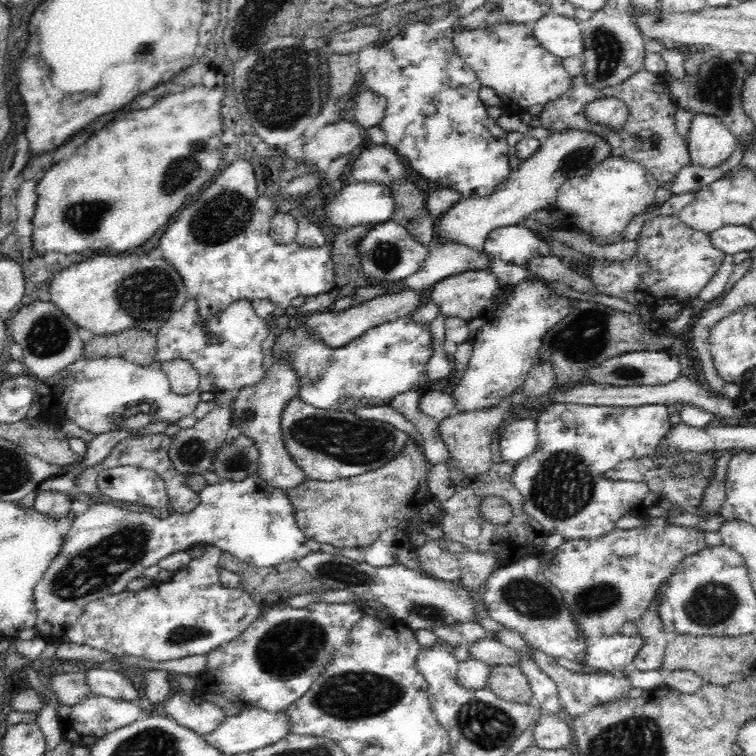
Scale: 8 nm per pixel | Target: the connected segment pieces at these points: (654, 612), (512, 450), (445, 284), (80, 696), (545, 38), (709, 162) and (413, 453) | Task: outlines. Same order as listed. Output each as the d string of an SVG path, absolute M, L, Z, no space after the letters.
M655 598L649 604L648 610L641 618L635 620L637 632L646 637L644 648L634 658L632 666L638 667L640 671L662 671L664 654L669 642L666 641L666 631L658 614L658 600Z
M535 416L516 419L502 427L499 450L505 464L516 465L538 450L538 427Z
M470 270L438 282L426 295L432 295L446 318L456 316L469 322L482 316L500 284L492 271Z
M85 671L56 674L50 678L49 690L56 692L63 705L77 705L93 694L87 680Z
M551 14L533 25L537 42L560 58L581 57L585 52L582 23L576 18Z
M696 114L688 130L691 161L708 170L726 161L736 146L736 135L715 116Z
M410 434L402 450L376 470L330 482L309 479L297 488L287 489L287 493L296 509L296 522L308 538L351 550L372 544L390 527L408 526L419 506L432 499L428 488L430 470L432 463Z

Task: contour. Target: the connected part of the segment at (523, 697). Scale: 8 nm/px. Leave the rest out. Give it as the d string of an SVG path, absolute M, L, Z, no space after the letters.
M494 665L487 684L504 700L518 704L534 703L530 681L522 667Z

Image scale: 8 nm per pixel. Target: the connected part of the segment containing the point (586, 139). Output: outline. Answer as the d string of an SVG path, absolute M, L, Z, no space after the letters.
M576 127L551 132L548 138L541 141L541 147L534 156L521 161L517 168L511 170L508 180L496 188L495 194L485 198L461 198L454 208L442 216L438 226L434 226L434 235L438 233L442 237L484 251L484 243L493 230L518 225L531 212L549 210L550 204L556 202L558 188L563 182L583 176L588 169L610 156L610 143L600 133Z

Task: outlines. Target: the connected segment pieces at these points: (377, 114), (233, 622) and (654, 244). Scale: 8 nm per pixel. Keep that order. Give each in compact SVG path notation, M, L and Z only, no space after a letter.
M360 89L356 107L352 109L350 118L362 128L380 124L386 110L387 100L382 94L372 90Z
M208 546L201 558L191 559L167 581L89 602L60 641L85 644L115 657L134 655L164 662L206 654L238 638L256 619L261 607L242 586L222 585L217 569L221 554L215 546Z
M675 214L648 218L635 241L635 253L622 262L594 256L589 256L586 264L578 266L561 261L569 265L577 276L587 278L599 294L614 296L633 305L645 304L653 309L666 303L690 303L712 280L727 255L712 243L710 233L686 226Z

